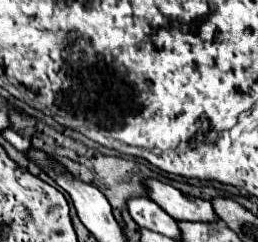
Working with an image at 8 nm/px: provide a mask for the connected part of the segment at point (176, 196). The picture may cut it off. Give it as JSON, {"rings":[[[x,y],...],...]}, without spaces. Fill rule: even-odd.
{"rings":[[[156,179],[146,181],[146,187],[148,187],[150,199],[154,203],[158,203],[176,221],[206,223],[206,221],[216,221],[218,219],[210,201],[186,195],[186,193],[178,191],[176,187],[166,185],[162,181],[156,181]]]}

